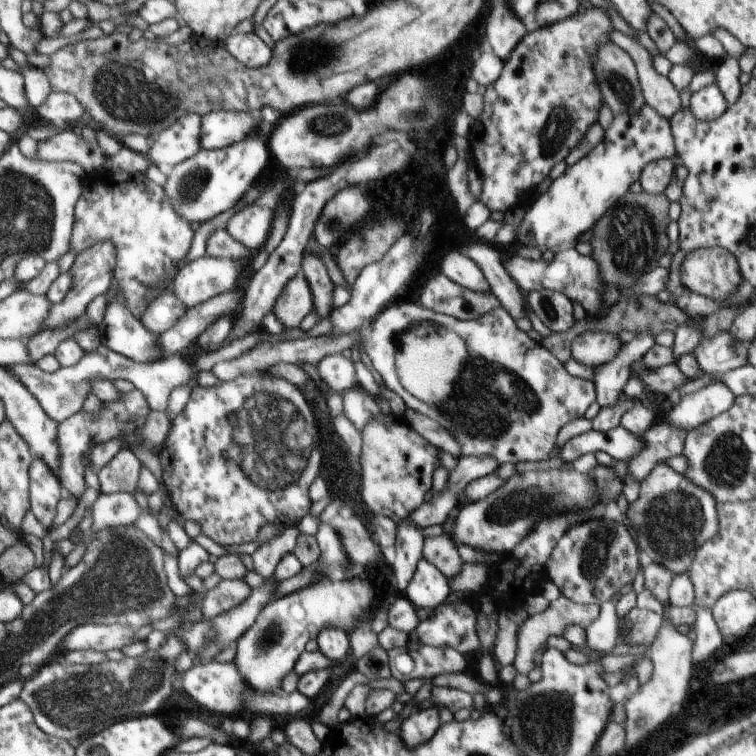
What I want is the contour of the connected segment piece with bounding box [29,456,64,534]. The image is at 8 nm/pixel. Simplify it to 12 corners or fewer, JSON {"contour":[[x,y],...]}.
{"contour":[[37,456],[29,470],[34,516],[53,528],[64,494],[59,478]]}

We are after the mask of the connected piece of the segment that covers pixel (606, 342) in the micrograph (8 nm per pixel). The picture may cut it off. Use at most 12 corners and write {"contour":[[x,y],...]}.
{"contour":[[586,331],[571,356],[599,367],[623,347],[617,334]]}

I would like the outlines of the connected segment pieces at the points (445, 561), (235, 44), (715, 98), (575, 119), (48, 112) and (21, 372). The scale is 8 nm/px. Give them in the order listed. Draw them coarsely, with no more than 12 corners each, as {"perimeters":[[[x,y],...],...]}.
{"perimeters":[[[448,535],[425,538],[423,558],[448,580],[464,564]],[[254,32],[233,33],[224,43],[251,69],[266,66],[273,49]],[[714,82],[692,94],[698,120],[721,117],[727,100]],[[595,6],[520,40],[466,140],[491,212],[605,103]],[[52,92],[36,108],[42,122],[77,125],[85,110],[71,94]],[[101,342],[53,373],[9,368],[51,419],[83,410],[93,382],[132,382],[152,411],[197,380],[179,354],[141,363]]]}

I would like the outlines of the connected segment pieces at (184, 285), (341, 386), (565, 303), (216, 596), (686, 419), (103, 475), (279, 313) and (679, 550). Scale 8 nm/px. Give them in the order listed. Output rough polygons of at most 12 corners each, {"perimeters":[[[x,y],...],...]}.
{"perimeters":[[[233,258],[184,264],[170,291],[186,307],[232,291]],[[342,354],[317,365],[324,386],[342,394],[357,385],[355,364]],[[540,289],[526,295],[534,314],[553,332],[576,322],[564,293]],[[223,579],[199,607],[212,619],[241,605],[252,591],[244,579]],[[722,381],[665,405],[660,419],[688,432],[730,410]],[[122,448],[98,474],[100,492],[137,490],[143,464]],[[292,278],[272,312],[296,328],[313,311],[306,279]],[[666,463],[626,515],[674,575],[719,528],[712,494]]]}

